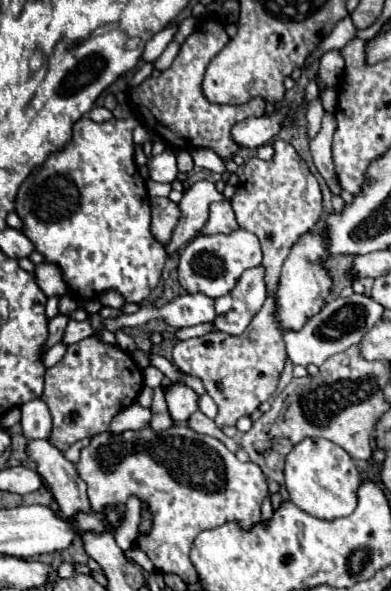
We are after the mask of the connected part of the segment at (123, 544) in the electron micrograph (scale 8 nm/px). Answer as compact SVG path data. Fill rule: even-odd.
M129 499L127 501L127 511L125 511L125 517L123 517L123 523L115 531L117 545L123 551L127 551L127 549L133 547L133 543L137 539L137 533L139 533L139 523L141 523L141 505L139 505L139 499Z

